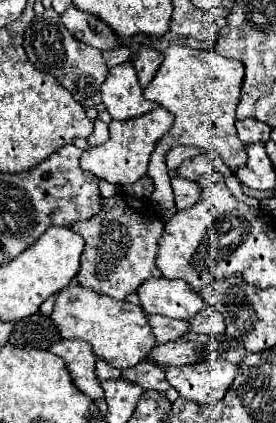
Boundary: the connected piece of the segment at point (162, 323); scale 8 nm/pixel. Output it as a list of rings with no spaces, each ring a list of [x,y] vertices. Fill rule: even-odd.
[[[147,316],[149,320],[149,326],[155,334],[155,340],[157,344],[165,344],[165,342],[171,342],[171,340],[177,340],[179,336],[183,336],[187,332],[187,322],[185,320],[173,320],[173,318],[165,318],[165,316]]]

